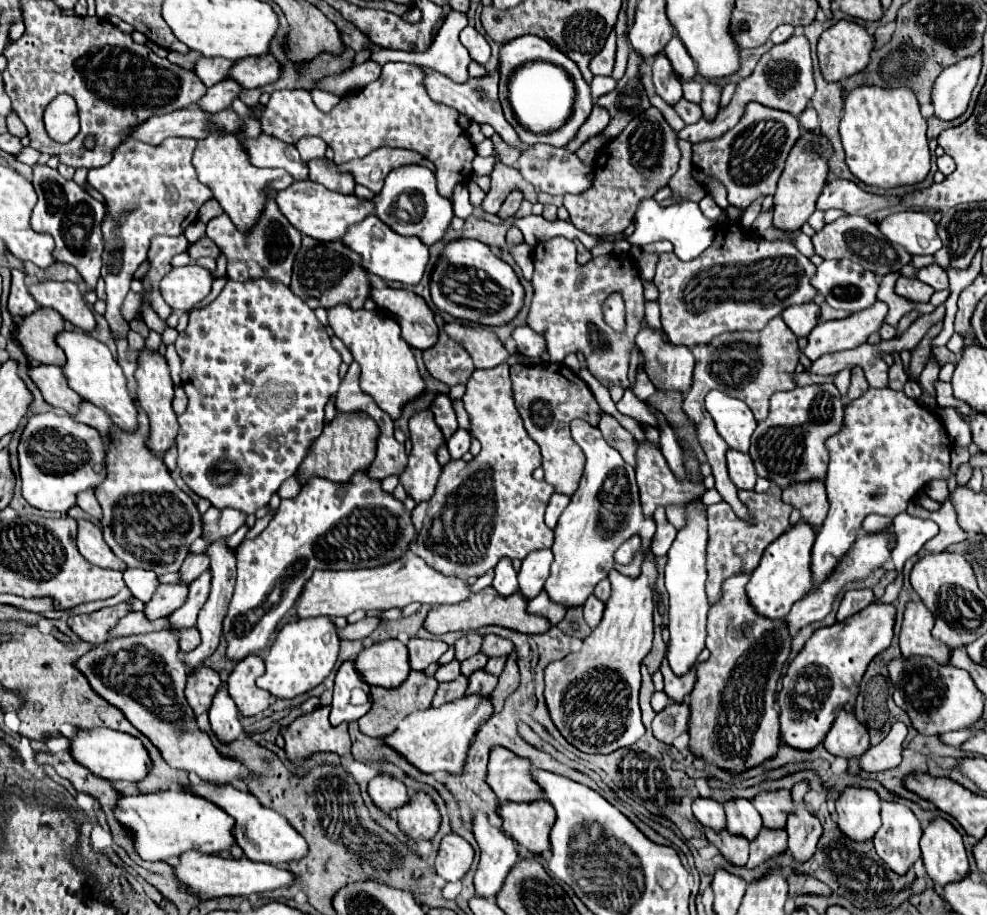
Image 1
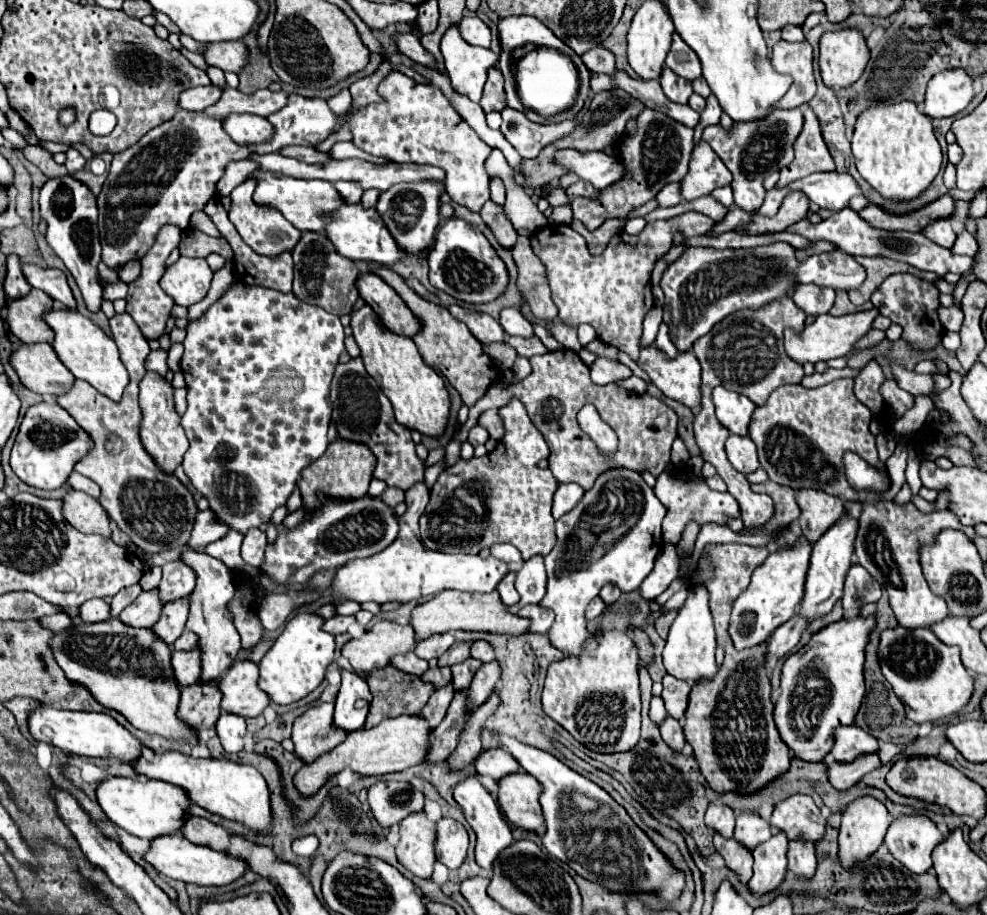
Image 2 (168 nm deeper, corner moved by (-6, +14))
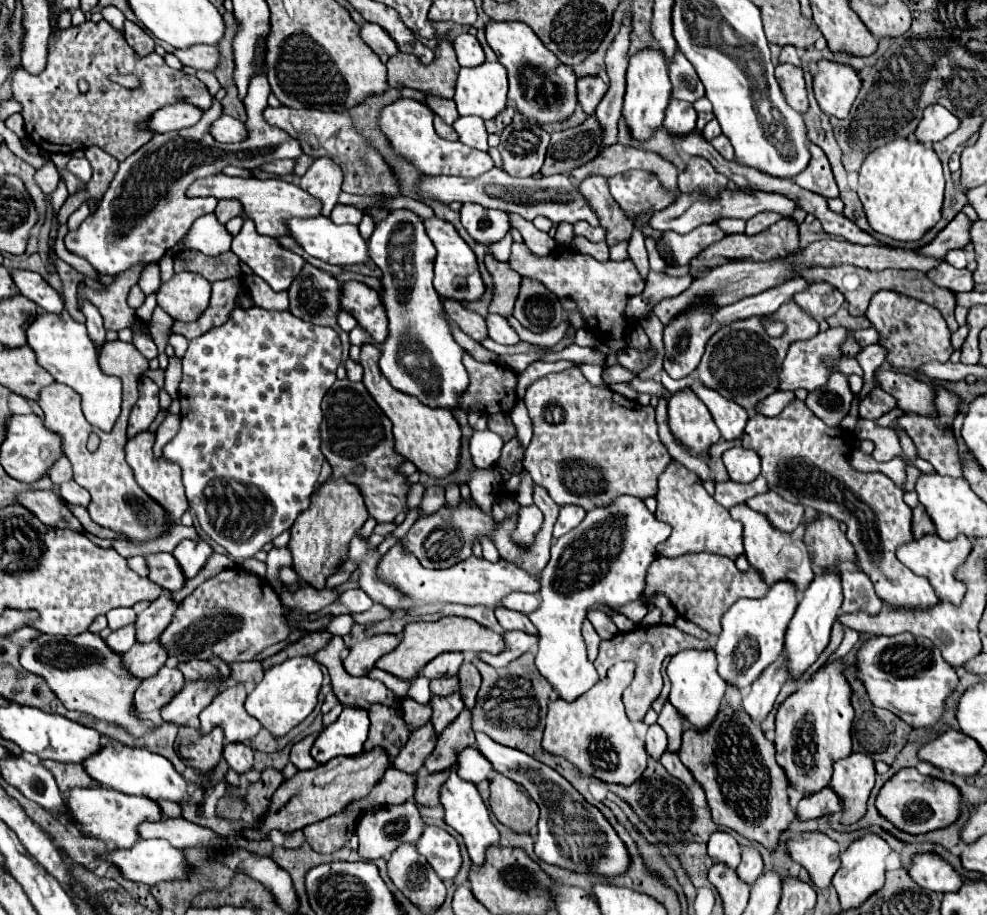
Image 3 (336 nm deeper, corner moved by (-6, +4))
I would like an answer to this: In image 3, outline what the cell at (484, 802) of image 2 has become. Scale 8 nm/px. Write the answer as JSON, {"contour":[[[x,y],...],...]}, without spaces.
{"contour":[[[453,771],[453,773],[449,773],[447,781],[441,785],[439,799],[441,799],[441,805],[445,809],[445,823],[449,827],[453,827],[463,837],[463,843],[465,843],[465,847],[469,851],[469,857],[471,857],[473,865],[475,867],[483,865],[483,861],[485,861],[485,849],[499,843],[499,831],[493,825],[493,821],[489,817],[489,811],[487,811],[487,807],[485,807],[485,803],[481,799],[477,787],[473,783],[461,779]]]}

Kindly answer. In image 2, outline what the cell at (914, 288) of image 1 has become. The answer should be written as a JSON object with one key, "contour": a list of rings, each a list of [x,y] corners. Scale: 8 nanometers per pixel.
{"contour":[[[897,273],[887,277],[879,289],[871,295],[873,305],[879,309],[881,315],[889,317],[893,323],[899,323],[903,327],[903,339],[917,345],[919,349],[931,349],[935,347],[943,337],[943,325],[937,317],[939,307],[939,291],[931,281],[917,279],[907,273]]]}

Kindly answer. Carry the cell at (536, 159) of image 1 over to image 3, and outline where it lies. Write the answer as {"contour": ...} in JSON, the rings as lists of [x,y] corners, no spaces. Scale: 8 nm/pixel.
{"contour":[[[625,171],[609,177],[613,199],[625,213],[651,213],[669,207],[677,197],[649,171]]]}

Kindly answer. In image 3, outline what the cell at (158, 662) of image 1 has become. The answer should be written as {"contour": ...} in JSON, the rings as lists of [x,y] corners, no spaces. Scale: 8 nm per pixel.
{"contour":[[[85,631],[77,637],[39,635],[21,647],[19,663],[25,671],[41,675],[67,709],[117,723],[135,737],[141,737],[143,733],[155,729],[151,721],[139,721],[133,715],[133,693],[141,681],[121,667],[121,655],[113,653],[95,633]]]}

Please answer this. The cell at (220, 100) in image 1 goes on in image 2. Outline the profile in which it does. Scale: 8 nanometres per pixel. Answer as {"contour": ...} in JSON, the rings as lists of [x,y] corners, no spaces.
{"contour":[[[215,85],[185,89],[179,97],[179,107],[187,111],[203,111],[205,107],[217,103],[221,93],[223,93],[223,87],[215,87]]]}

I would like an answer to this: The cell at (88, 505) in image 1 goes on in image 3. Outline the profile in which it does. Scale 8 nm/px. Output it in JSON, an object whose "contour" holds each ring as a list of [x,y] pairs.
{"contour":[[[75,481],[61,483],[61,495],[65,501],[69,501],[73,505],[81,505],[81,507],[87,507],[89,499],[91,499],[89,493],[83,487],[79,487]]]}

